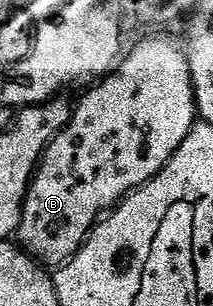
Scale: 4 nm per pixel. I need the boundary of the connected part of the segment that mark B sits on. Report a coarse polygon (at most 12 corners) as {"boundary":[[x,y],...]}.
{"boundary":[[144,40],[75,102],[18,244],[75,258],[197,123],[188,59]]}

